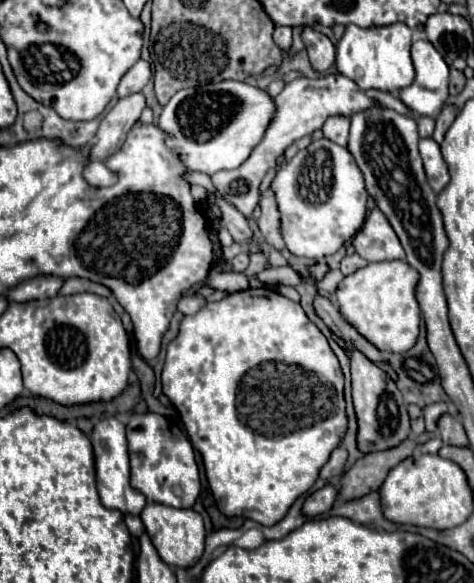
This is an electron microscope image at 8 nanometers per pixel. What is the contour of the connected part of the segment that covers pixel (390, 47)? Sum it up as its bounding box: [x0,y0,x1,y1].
[335,23,415,93]

